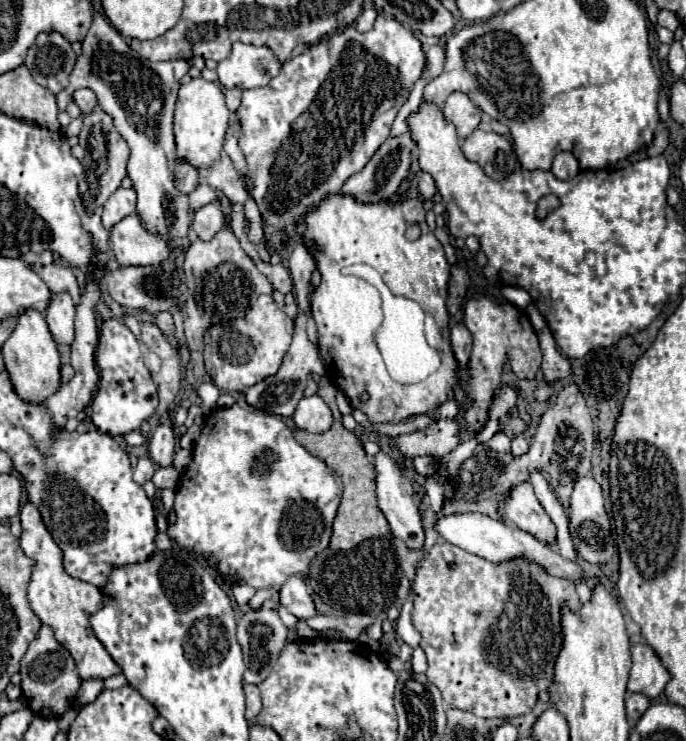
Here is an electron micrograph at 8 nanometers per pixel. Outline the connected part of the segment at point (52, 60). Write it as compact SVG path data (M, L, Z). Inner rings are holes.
M43 32L37 36L35 44L29 48L27 58L25 58L25 66L29 68L31 76L35 78L37 84L49 88L53 94L59 94L61 90L67 88L69 84L69 72L73 70L77 54L71 50L71 44L57 32Z

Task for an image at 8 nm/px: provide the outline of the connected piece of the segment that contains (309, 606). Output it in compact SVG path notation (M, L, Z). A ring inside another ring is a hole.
M291 576L283 584L279 598L281 598L281 604L291 614L295 614L299 620L307 620L307 618L319 614L319 610L311 602L311 596L309 596L309 590L307 590L303 578L299 578L299 576Z

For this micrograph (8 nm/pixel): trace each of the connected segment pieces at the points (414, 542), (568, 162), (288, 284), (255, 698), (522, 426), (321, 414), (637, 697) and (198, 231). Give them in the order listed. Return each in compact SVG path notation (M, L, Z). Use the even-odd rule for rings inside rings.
M379 452L375 456L375 468L377 468L377 498L379 498L379 508L385 514L387 522L391 526L393 536L401 538L409 550L423 550L425 530L423 530L419 508L415 504L411 482L407 480L407 476L399 470L399 466L385 452Z
M559 152L553 160L551 172L559 180L571 180L579 174L579 162L575 160L575 156L571 152Z
M257 263L258 270L267 277L267 280L275 286L275 290L279 290L281 294L289 294L293 290L293 282L291 282L291 274L287 272L287 268L283 268L281 264Z
M245 684L245 698L247 698L247 720L253 720L261 710L261 694L259 688L253 684Z
M515 416L515 418L505 426L505 434L513 440L513 438L521 436L523 432L527 432L527 428L529 428L529 424L527 424L527 422L523 422L519 416Z
M315 394L311 398L299 400L293 420L299 430L319 434L319 432L327 432L331 428L333 414L331 414L331 408L325 404L325 400Z
M627 694L627 700L625 700L627 720L631 724L635 724L645 714L645 708L649 708L649 704L651 704L651 700L645 694Z
M217 200L209 202L207 206L199 208L195 212L195 218L193 218L193 232L197 238L209 242L217 232L221 232L225 228L225 222L223 222L223 210L221 210L221 204Z

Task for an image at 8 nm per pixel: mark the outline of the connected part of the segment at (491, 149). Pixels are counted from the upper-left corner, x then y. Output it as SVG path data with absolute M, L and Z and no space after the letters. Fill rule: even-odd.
M473 132L473 136L461 142L461 150L467 160L477 162L493 180L505 180L511 176L517 162L511 142L495 132Z

